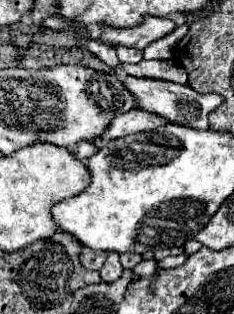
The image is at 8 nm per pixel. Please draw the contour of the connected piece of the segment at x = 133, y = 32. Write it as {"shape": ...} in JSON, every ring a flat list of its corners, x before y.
{"shape":[[145,16,145,20,139,26,133,28,111,28,111,26,99,26,99,38,113,46,133,46,143,50,153,40,169,34,175,30,175,24,169,18,159,16]]}

